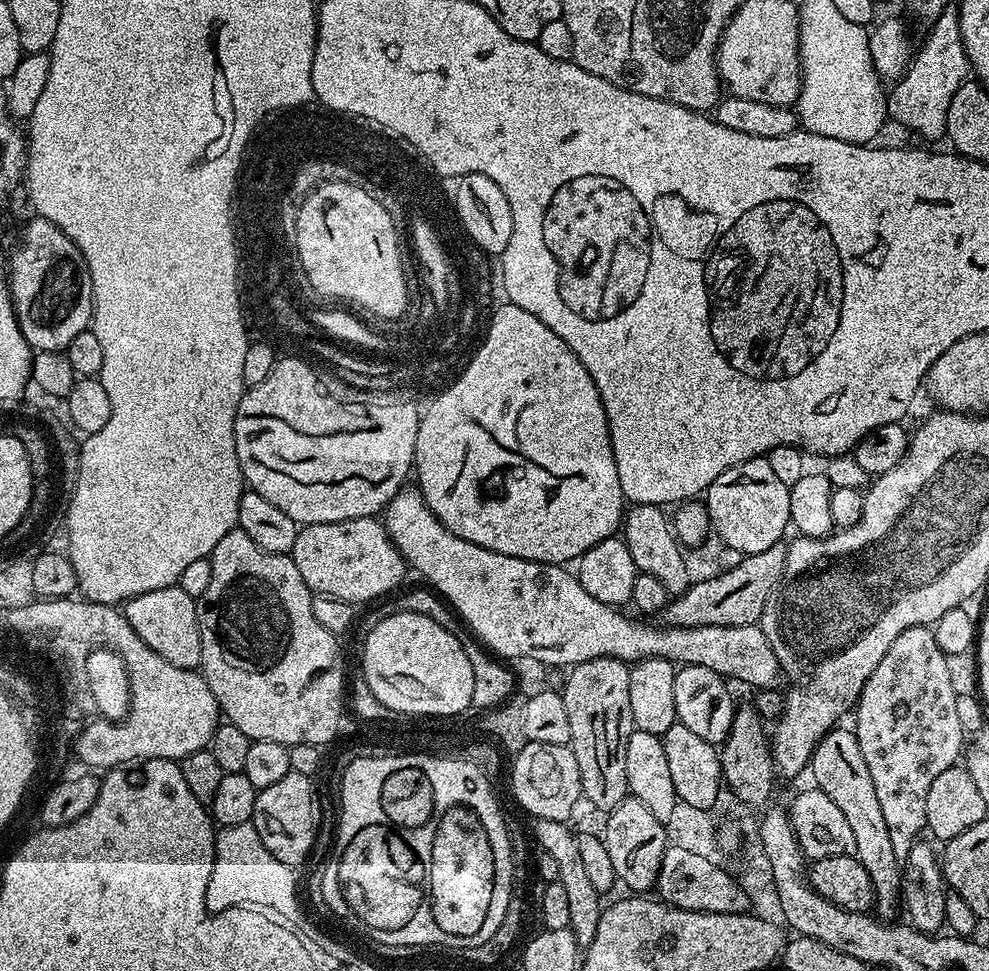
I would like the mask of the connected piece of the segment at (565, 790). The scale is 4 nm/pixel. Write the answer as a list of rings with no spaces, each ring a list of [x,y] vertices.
[[[527,741],[520,752],[511,757],[512,761],[512,796],[536,820],[571,821],[576,803],[582,800],[582,774],[579,773],[578,761],[571,746],[550,746],[550,742]]]

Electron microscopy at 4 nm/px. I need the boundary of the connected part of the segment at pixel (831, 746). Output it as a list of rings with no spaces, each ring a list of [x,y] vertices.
[[[837,726],[826,733],[822,742],[818,744],[812,755],[810,773],[814,779],[815,787],[825,792],[842,810],[851,832],[854,834],[854,855],[862,866],[866,866],[866,874],[870,874],[872,889],[876,895],[874,912],[881,921],[888,922],[893,919],[896,904],[901,903],[900,878],[902,865],[894,856],[893,843],[890,842],[889,827],[886,826],[885,815],[881,811],[881,803],[874,790],[873,779],[870,778],[869,767],[862,756],[861,747],[855,731],[851,727]]]

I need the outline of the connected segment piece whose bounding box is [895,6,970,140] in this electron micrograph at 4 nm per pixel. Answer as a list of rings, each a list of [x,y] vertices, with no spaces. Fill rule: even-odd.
[[[949,6],[938,19],[931,21],[929,28],[932,29],[929,30],[924,45],[915,49],[904,75],[895,85],[896,100],[900,103],[896,108],[896,120],[905,124],[910,131],[917,132],[928,140],[936,140],[946,133],[946,110],[950,110],[950,98],[954,98],[958,86],[962,86],[964,81],[969,79],[970,65],[964,49],[964,35],[960,29],[960,13],[955,7]]]

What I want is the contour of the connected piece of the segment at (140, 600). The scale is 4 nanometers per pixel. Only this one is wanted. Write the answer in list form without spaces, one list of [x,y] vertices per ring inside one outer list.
[[[173,586],[138,594],[123,605],[122,611],[130,626],[134,626],[134,634],[138,634],[138,638],[142,638],[142,642],[146,642],[150,650],[154,650],[174,666],[196,670],[199,669],[202,658],[197,603],[197,597],[186,594],[186,590],[179,586]]]

